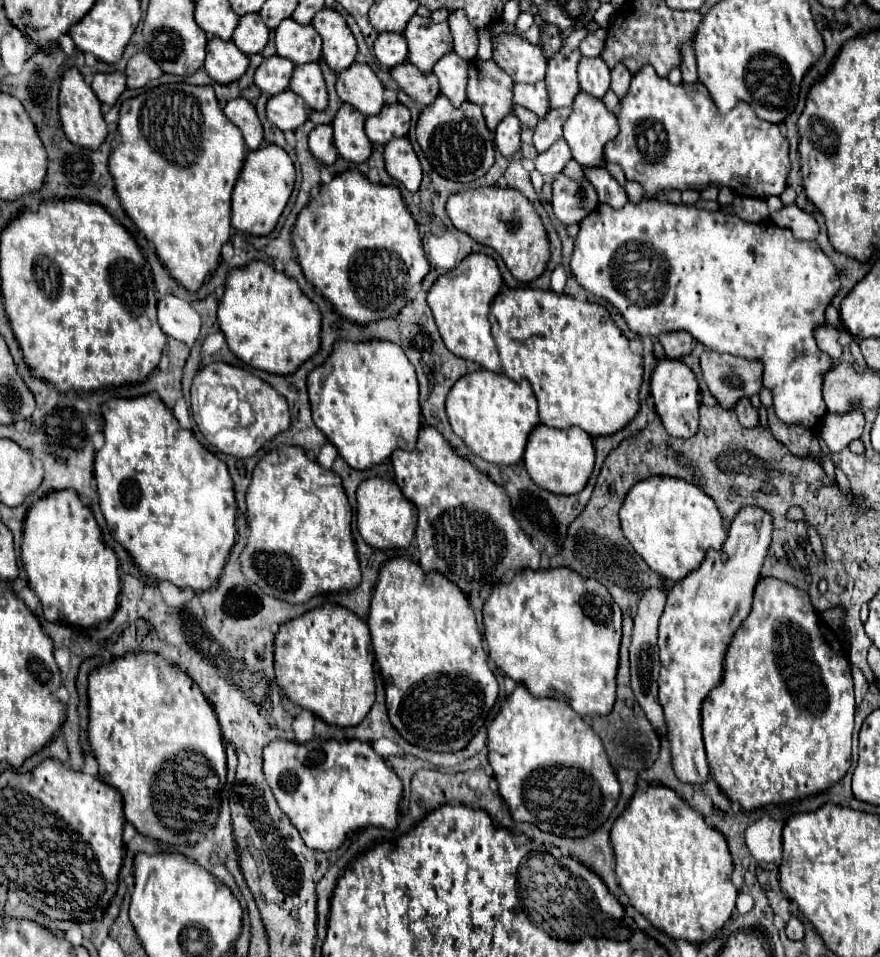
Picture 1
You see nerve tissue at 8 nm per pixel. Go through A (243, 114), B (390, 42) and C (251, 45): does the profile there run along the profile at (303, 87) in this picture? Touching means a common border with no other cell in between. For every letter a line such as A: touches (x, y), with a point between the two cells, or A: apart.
A: apart
B: apart
C: apart

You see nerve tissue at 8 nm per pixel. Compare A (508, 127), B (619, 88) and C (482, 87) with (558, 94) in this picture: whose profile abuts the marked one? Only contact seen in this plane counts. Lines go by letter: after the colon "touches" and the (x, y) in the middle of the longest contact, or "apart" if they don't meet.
A: apart
B: apart
C: apart

